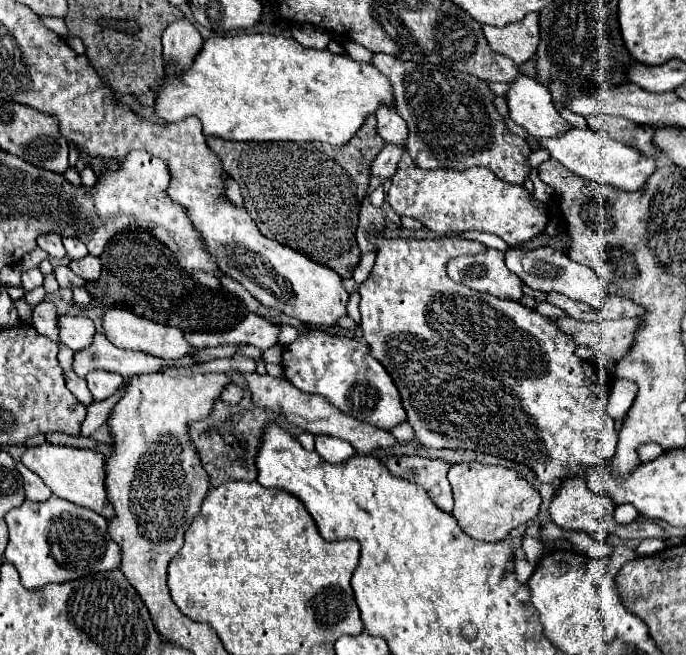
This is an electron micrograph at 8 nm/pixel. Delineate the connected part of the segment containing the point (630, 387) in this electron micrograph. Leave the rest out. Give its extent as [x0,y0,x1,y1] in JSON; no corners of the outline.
[607,381,637,419]

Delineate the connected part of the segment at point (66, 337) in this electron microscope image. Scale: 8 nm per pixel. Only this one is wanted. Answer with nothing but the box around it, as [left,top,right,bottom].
[57,317,95,351]

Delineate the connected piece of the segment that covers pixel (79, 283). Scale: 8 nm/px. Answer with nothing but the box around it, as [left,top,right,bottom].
[57,265,85,289]

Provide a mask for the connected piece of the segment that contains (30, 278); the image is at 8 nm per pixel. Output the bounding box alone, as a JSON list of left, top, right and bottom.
[23,269,43,291]

